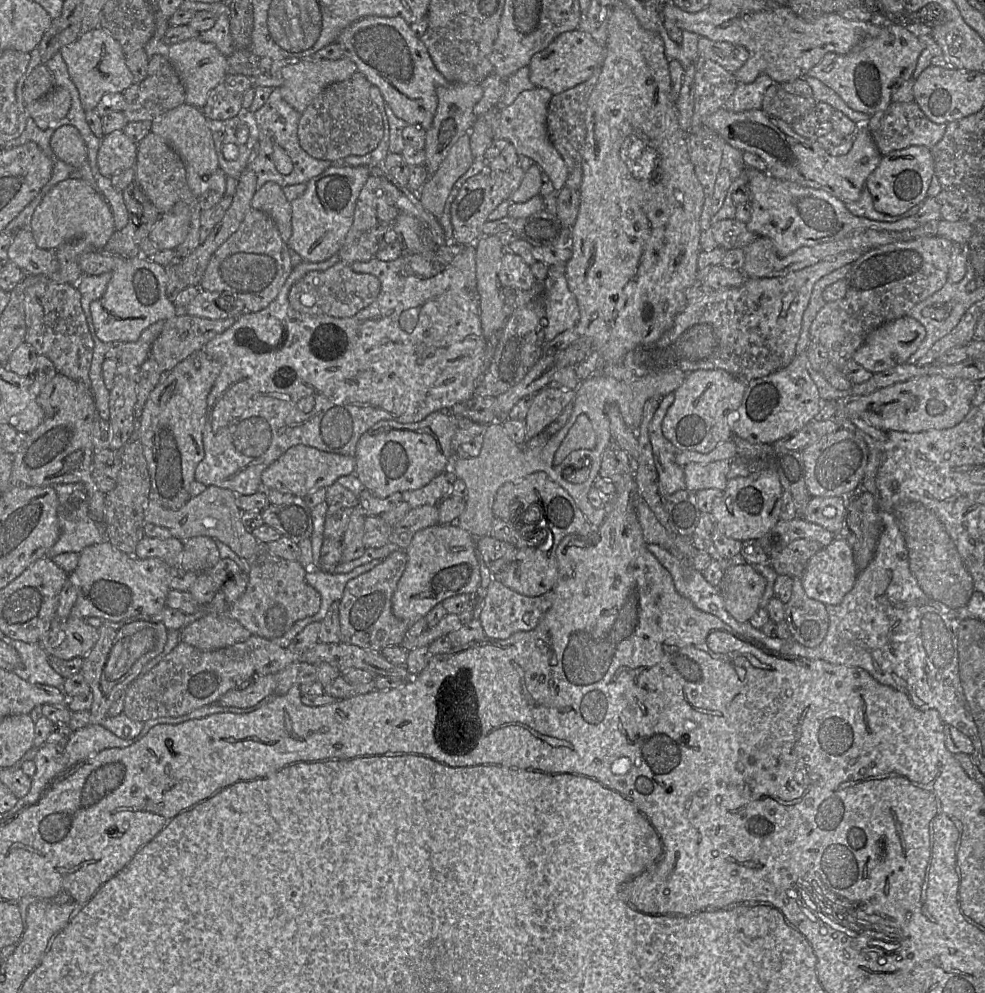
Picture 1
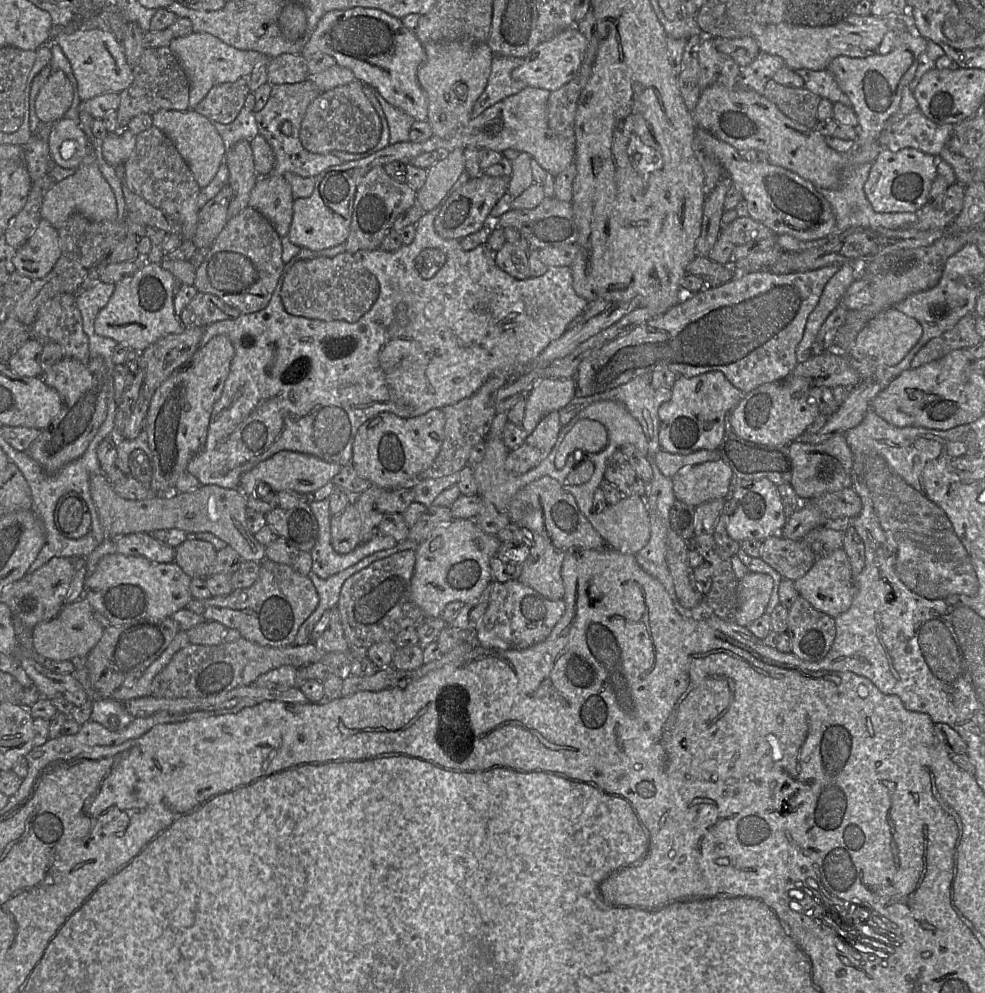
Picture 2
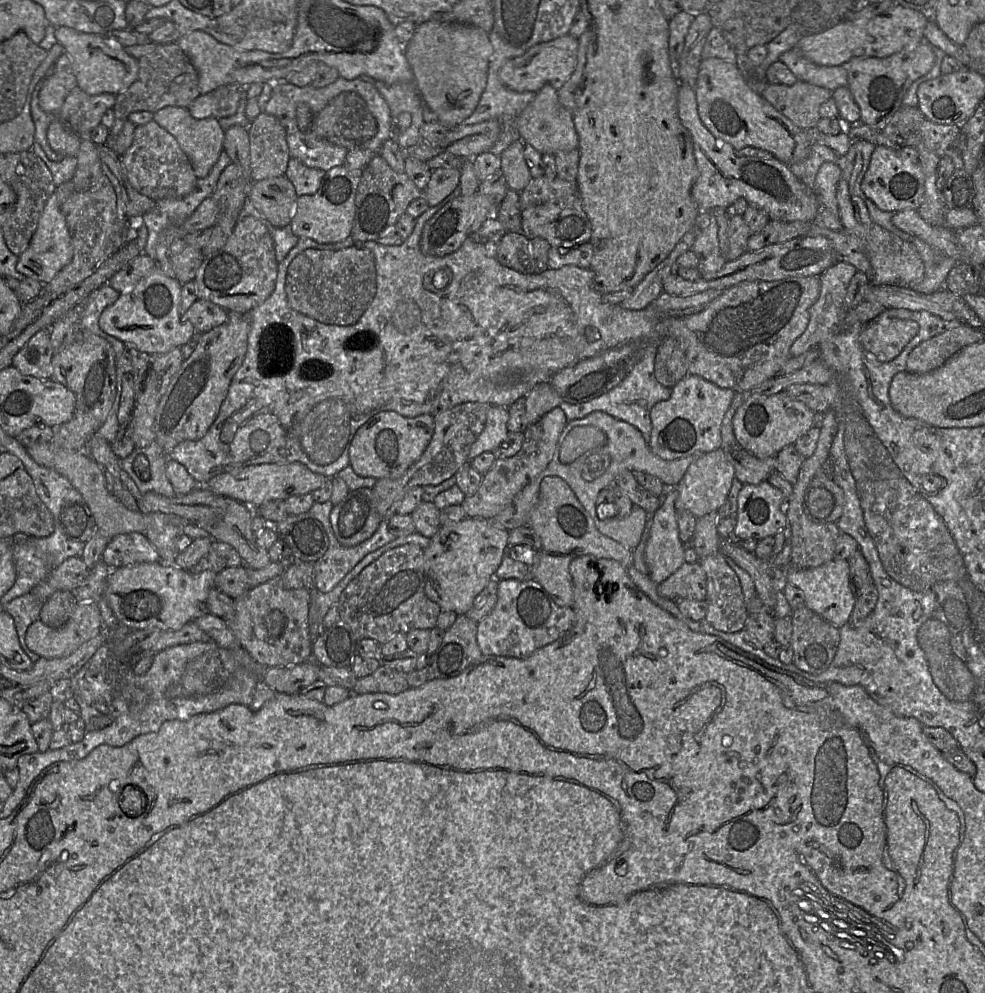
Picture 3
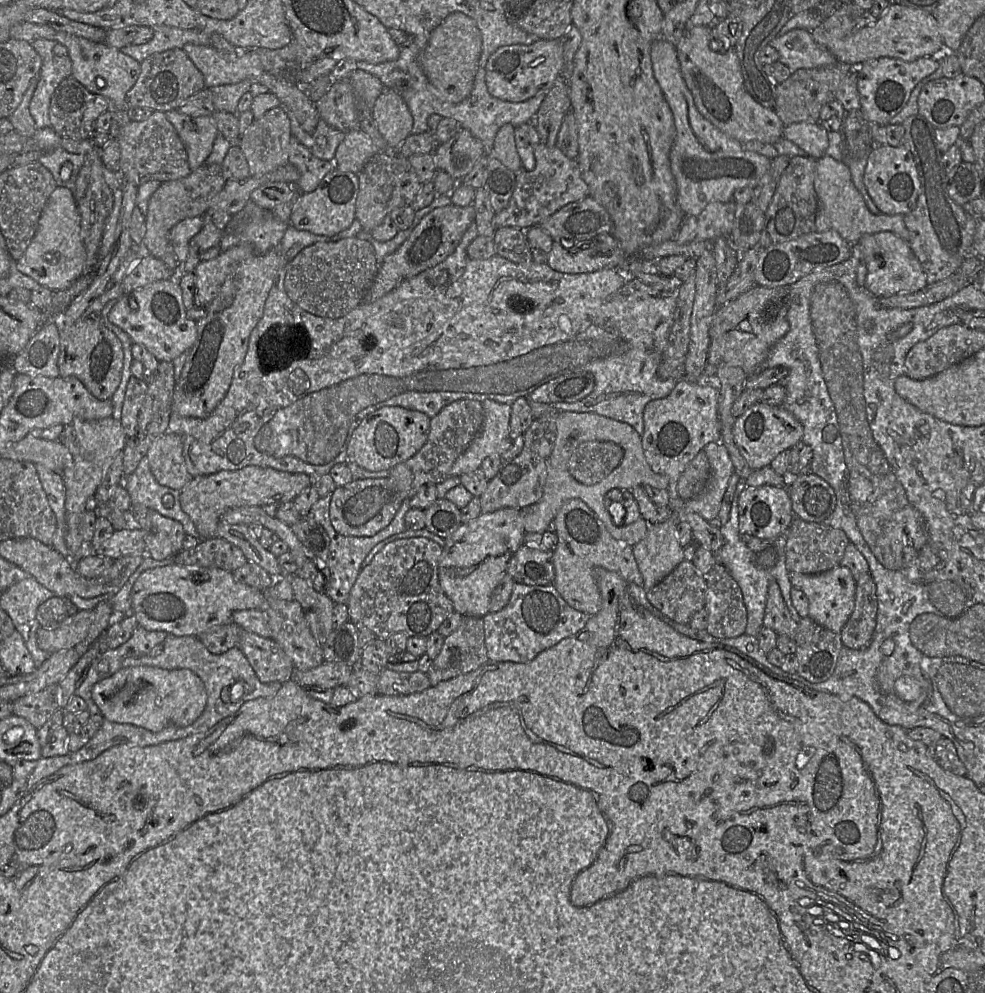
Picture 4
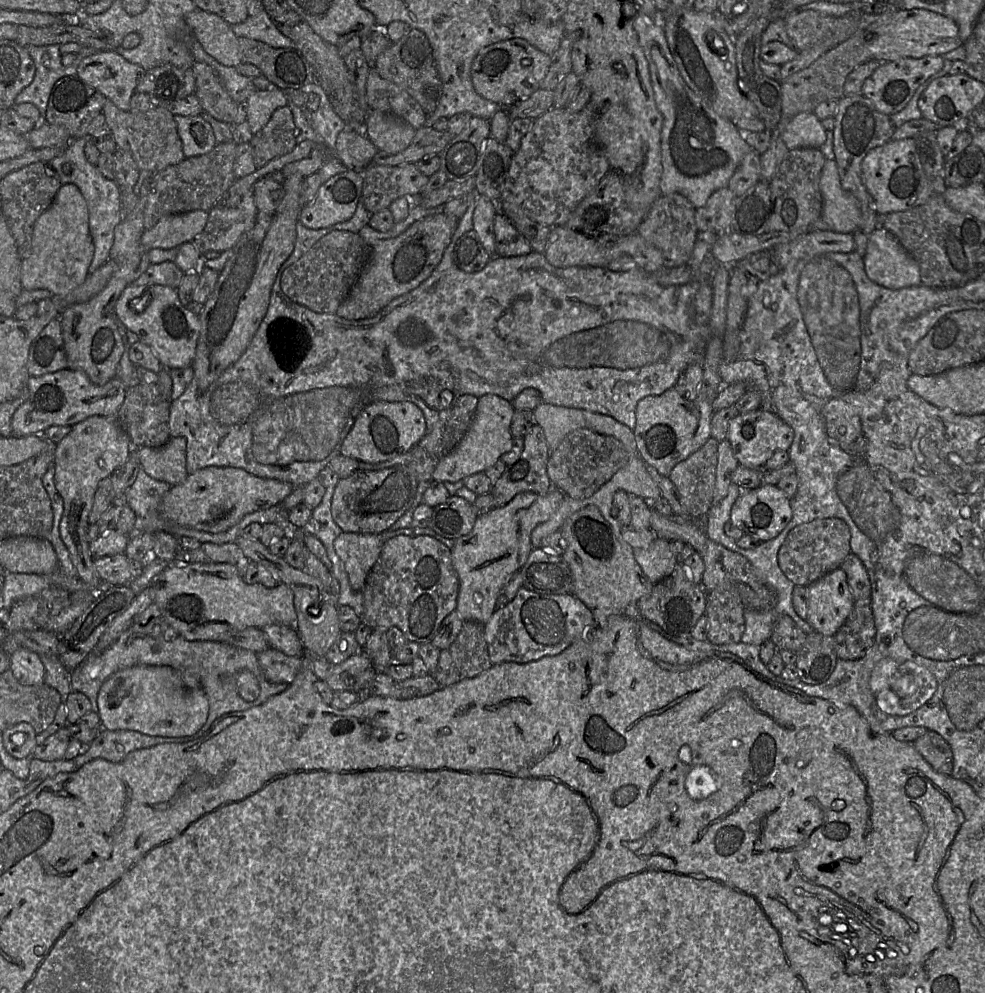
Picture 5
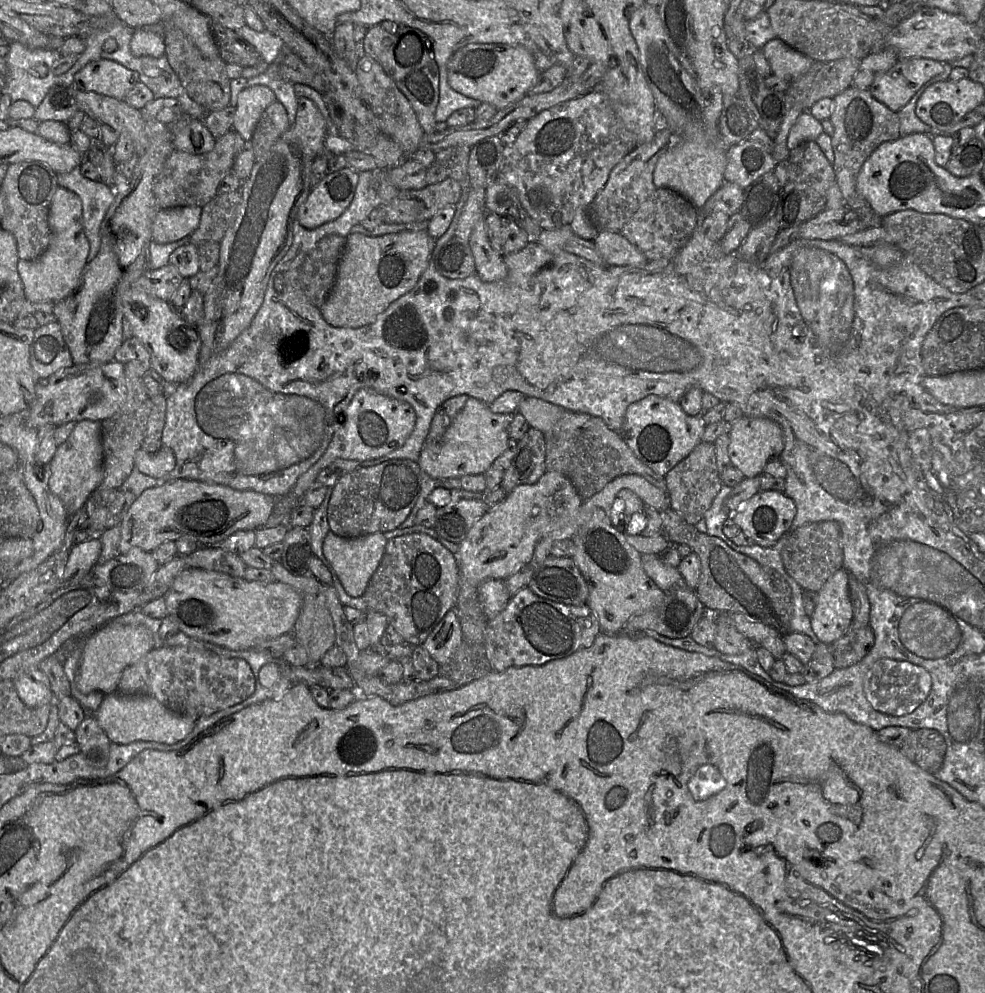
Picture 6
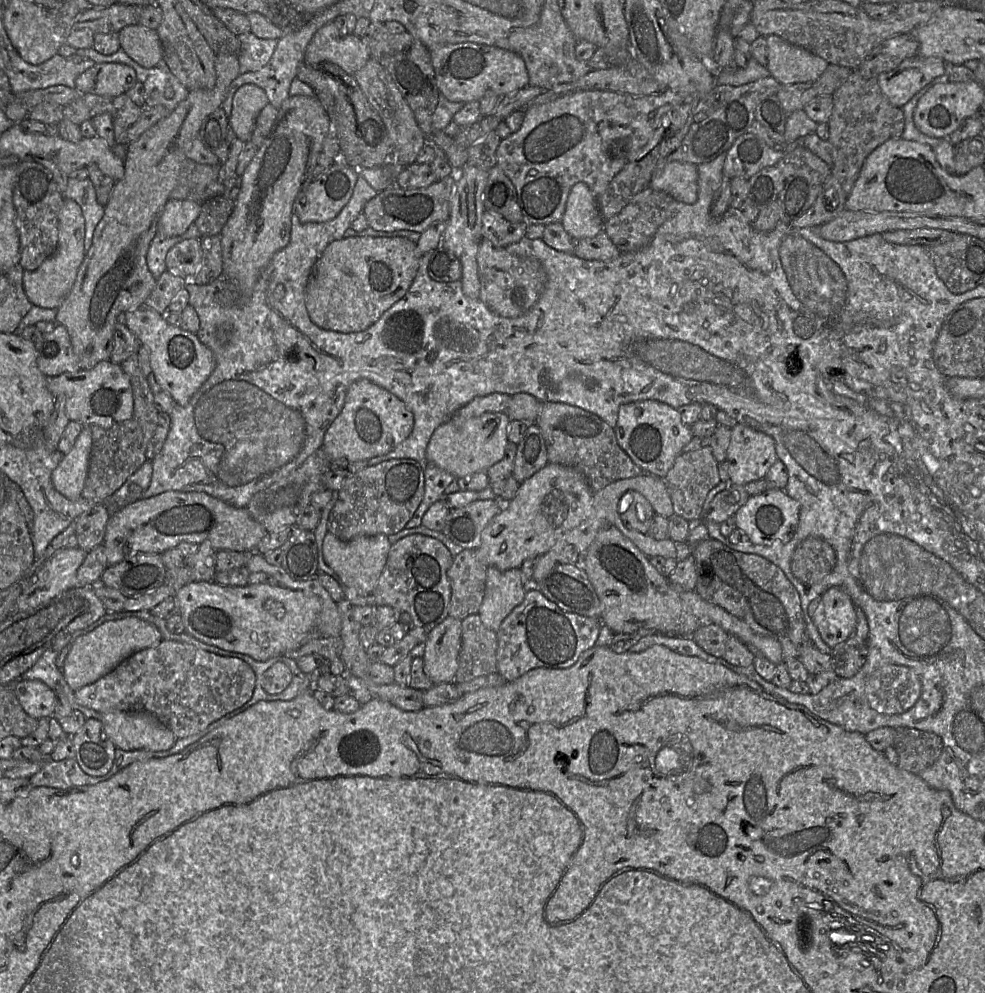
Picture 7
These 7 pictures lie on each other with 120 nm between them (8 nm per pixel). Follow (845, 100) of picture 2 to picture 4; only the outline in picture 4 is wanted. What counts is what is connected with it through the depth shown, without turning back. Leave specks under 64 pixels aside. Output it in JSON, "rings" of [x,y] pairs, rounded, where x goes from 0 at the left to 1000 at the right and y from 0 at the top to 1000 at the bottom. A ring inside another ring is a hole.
{"rings":[[[804,29],[794,36],[787,37],[780,45],[790,51],[790,61],[797,64],[803,73],[851,62],[839,47],[830,45],[823,33],[815,29]]]}

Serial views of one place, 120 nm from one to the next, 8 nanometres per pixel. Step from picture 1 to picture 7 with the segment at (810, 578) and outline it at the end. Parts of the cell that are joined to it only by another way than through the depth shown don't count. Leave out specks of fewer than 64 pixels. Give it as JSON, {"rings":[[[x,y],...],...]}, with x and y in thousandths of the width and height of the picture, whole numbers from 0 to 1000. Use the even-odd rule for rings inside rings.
{"rings":[[[851,590],[841,592],[834,602],[824,624],[834,642],[846,654],[858,648],[867,636],[870,610]]]}

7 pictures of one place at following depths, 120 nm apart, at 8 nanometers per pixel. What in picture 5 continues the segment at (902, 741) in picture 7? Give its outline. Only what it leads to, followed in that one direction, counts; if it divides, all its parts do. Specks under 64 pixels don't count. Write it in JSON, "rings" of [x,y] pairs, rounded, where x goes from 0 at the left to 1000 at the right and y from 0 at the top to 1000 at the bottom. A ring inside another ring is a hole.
{"rings":[[[947,735],[941,736],[930,744],[928,752],[953,778],[965,780],[968,775],[968,757],[961,746]]]}

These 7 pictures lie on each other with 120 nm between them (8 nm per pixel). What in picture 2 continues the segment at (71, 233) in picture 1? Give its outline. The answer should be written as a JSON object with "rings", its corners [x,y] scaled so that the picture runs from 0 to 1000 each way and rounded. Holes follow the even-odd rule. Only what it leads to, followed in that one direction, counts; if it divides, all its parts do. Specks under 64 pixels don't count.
{"rings":[[[94,151],[84,160],[74,176],[55,185],[46,194],[41,210],[42,221],[48,222],[57,231],[76,215],[83,216],[96,224],[120,221],[116,194],[101,171]]]}

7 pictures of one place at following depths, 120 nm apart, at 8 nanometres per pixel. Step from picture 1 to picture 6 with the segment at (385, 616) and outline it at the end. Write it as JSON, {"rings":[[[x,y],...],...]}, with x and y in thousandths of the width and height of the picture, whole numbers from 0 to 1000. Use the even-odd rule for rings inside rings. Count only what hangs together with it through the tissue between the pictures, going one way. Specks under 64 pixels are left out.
{"rings":[[[430,537],[395,543],[369,602],[374,615],[390,618],[417,651],[428,650],[454,616],[463,611],[467,575],[464,560]]]}

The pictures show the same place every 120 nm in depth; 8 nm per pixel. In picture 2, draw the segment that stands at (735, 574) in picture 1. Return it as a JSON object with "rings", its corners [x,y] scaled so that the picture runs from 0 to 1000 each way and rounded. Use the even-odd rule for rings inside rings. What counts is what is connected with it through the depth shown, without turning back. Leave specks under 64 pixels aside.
{"rings":[[[759,576],[749,587],[749,613],[746,626],[758,630],[778,614],[785,592],[783,580]]]}

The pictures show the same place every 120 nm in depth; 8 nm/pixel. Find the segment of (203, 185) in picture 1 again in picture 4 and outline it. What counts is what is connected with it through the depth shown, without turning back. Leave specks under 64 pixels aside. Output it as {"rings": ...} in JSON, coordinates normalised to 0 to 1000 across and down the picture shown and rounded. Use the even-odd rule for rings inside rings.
{"rings":[[[179,110],[169,112],[168,117],[188,148],[194,172],[208,165],[222,134],[215,118],[193,118]]]}

